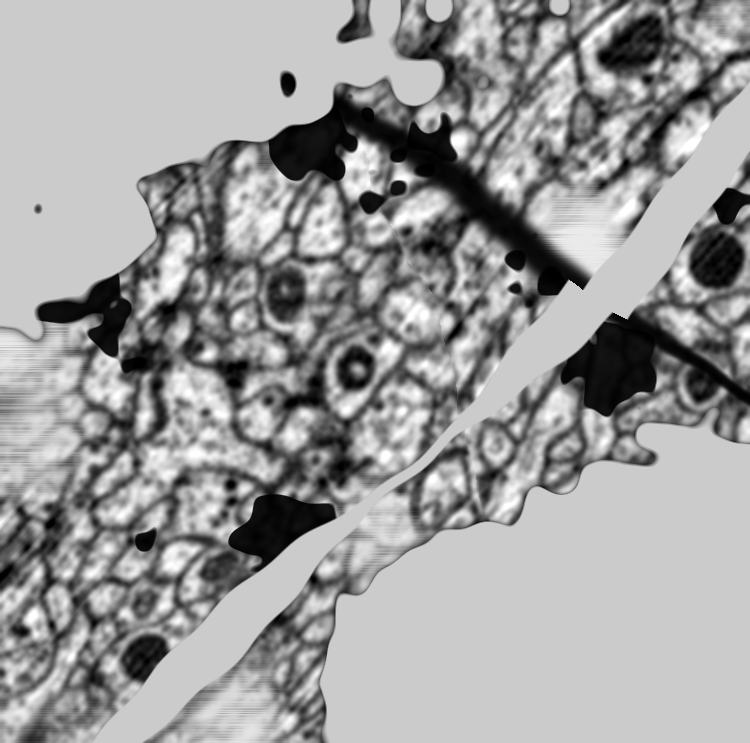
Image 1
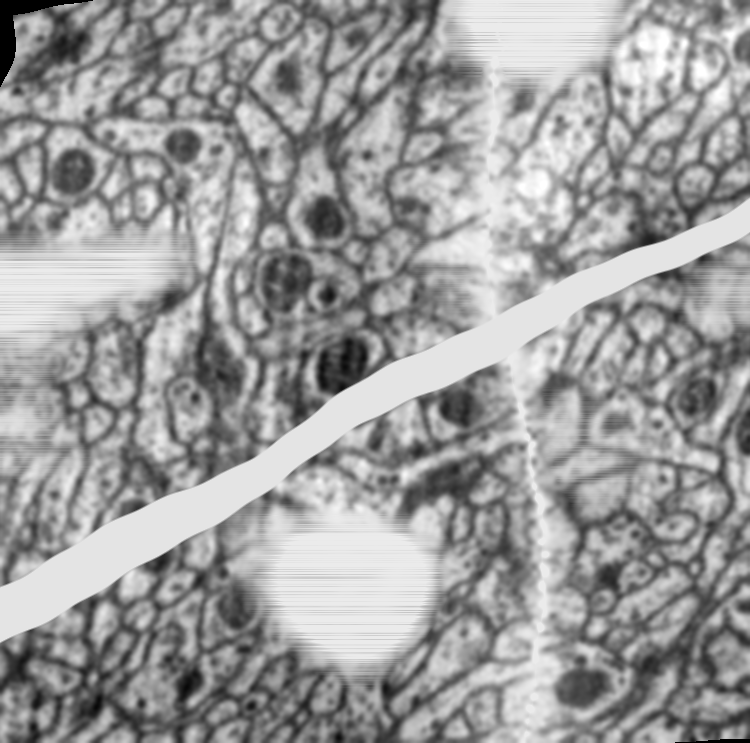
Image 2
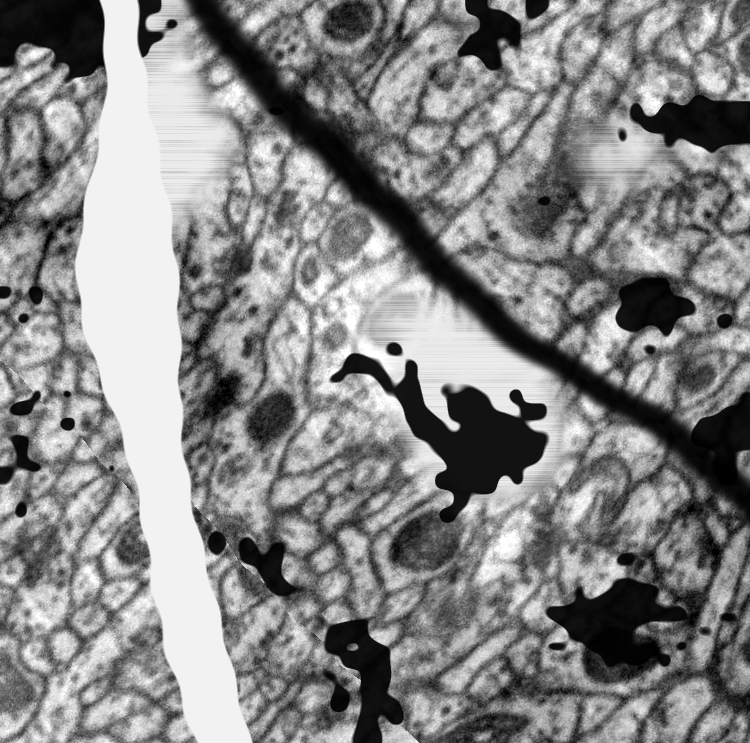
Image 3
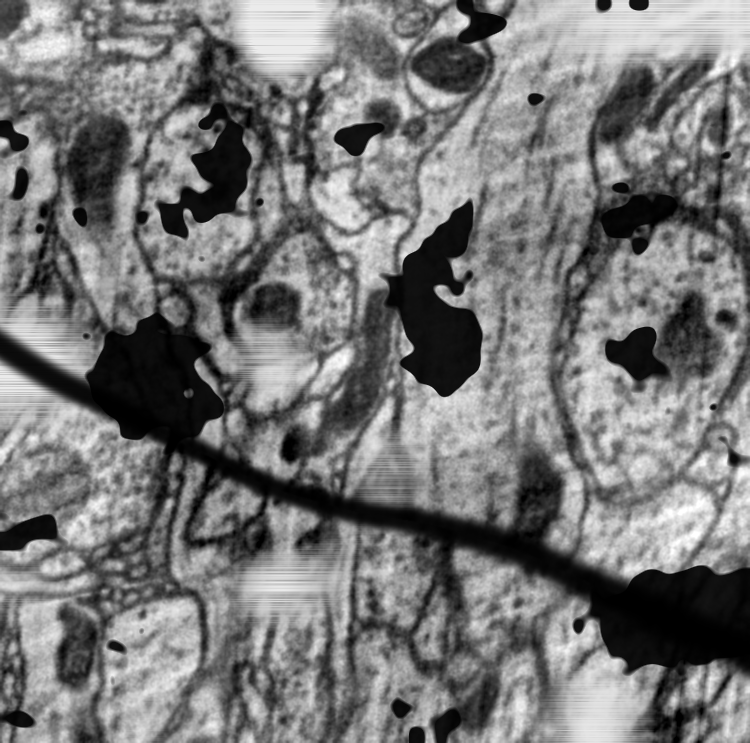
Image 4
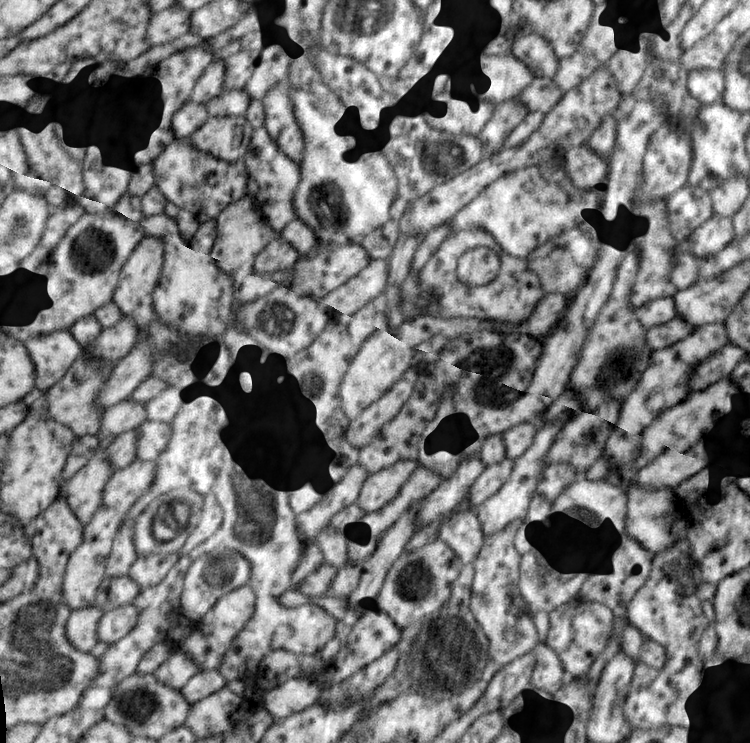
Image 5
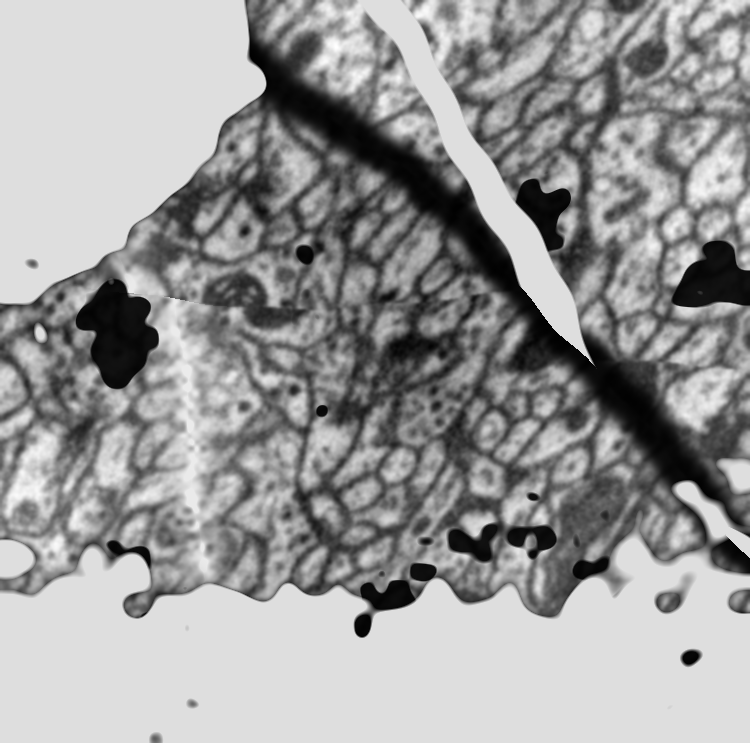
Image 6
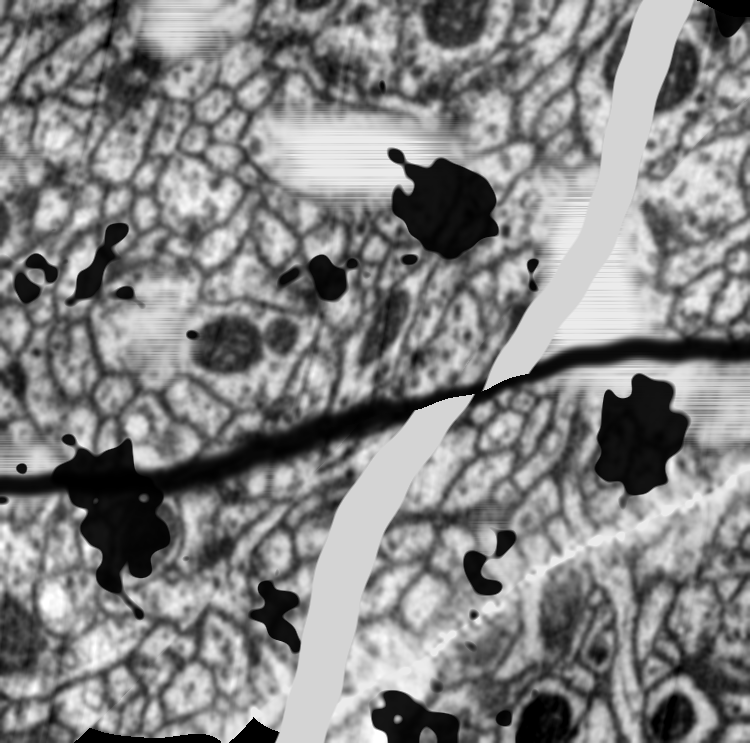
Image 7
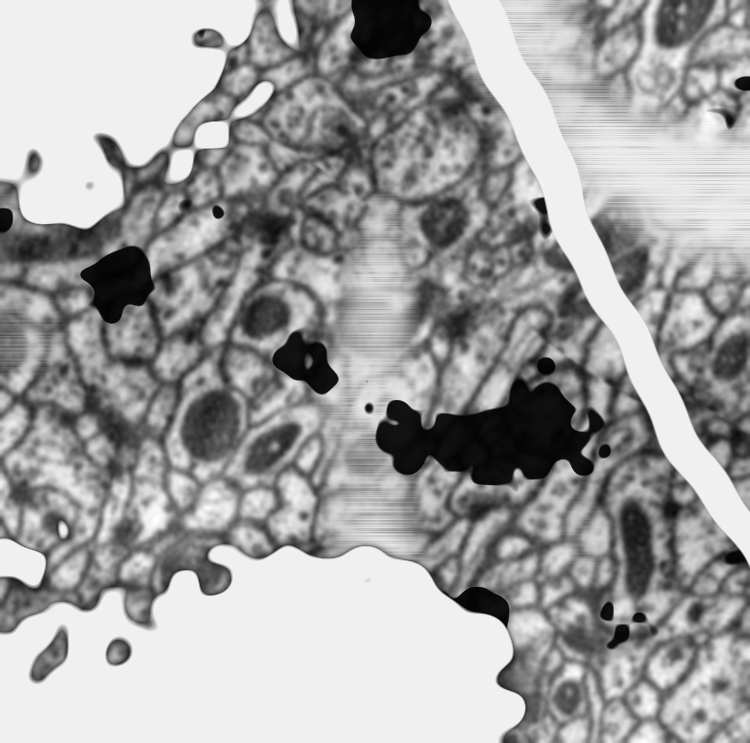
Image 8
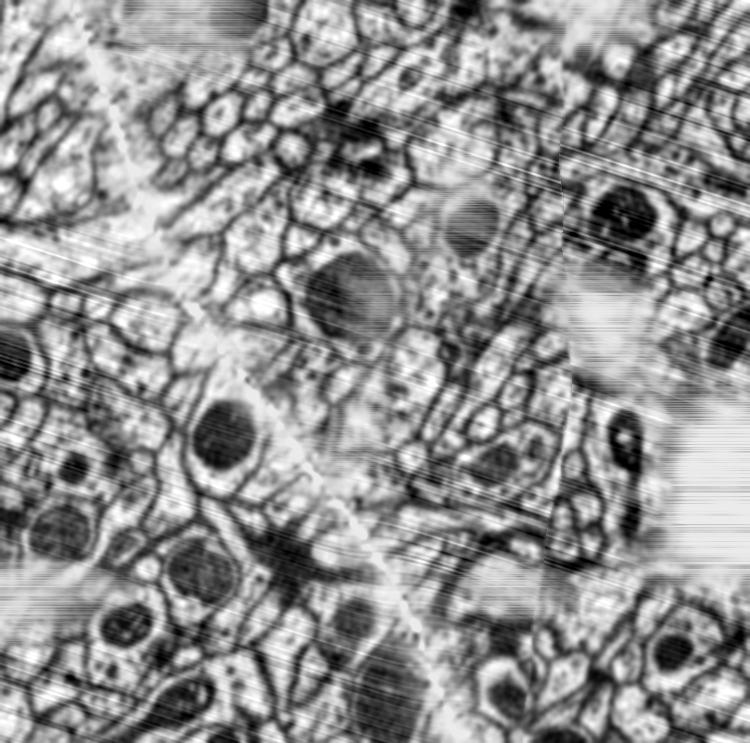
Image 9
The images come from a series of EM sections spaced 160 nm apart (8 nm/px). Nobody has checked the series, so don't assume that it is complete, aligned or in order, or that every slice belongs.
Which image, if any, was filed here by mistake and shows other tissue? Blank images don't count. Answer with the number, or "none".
4

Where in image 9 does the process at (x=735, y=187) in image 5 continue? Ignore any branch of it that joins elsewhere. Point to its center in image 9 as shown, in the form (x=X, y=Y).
(x=749, y=251)

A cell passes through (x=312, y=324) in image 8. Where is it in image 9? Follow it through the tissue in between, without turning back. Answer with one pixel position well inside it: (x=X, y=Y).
(x=262, y=301)

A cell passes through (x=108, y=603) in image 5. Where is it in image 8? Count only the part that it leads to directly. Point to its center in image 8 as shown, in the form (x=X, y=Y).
(x=102, y=575)

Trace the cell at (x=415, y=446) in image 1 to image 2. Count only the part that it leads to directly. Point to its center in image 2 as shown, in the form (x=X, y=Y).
(x=405, y=430)

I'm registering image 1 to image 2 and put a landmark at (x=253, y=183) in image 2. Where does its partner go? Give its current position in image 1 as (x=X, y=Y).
(x=273, y=185)

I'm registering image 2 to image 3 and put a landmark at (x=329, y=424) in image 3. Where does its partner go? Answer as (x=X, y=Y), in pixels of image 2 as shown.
(x=306, y=484)

